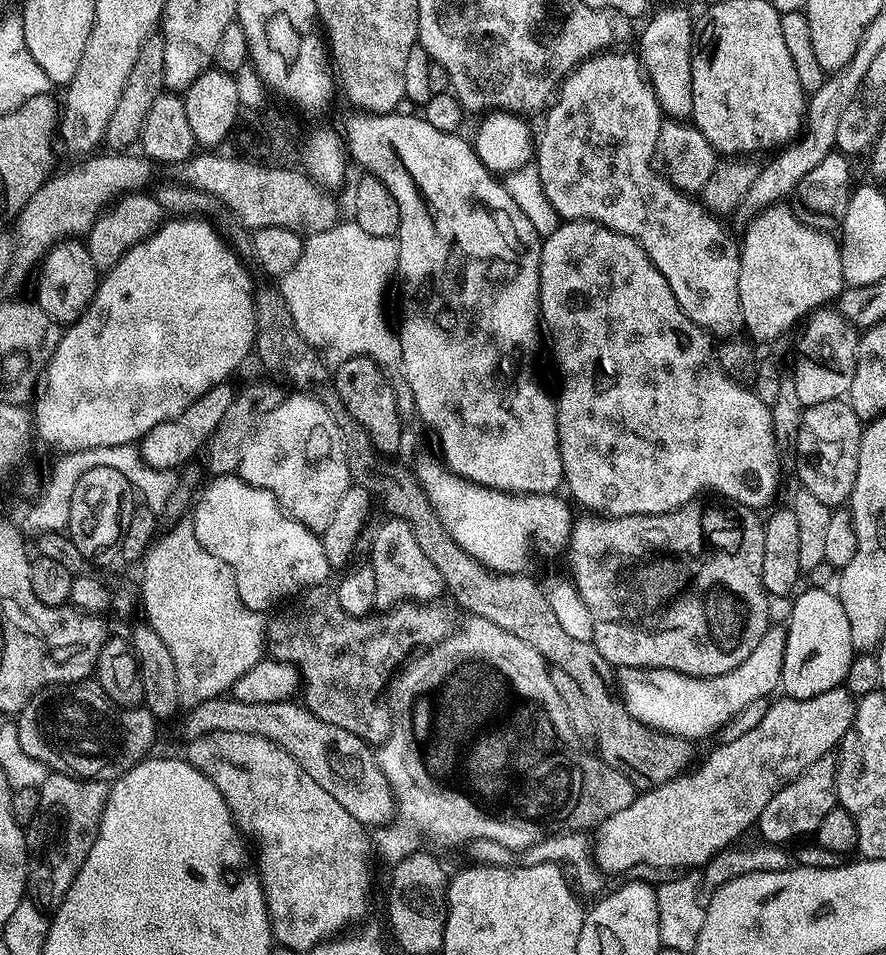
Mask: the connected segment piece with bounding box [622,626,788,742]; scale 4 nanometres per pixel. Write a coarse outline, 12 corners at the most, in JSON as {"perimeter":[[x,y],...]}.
{"perimeter":[[768,627],[724,676],[636,677],[623,704],[698,742],[780,688],[787,637]]}

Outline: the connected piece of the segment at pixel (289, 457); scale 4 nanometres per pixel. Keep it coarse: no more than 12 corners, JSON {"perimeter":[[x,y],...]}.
{"perimeter":[[330,410],[263,413],[238,475],[323,534],[352,478]]}

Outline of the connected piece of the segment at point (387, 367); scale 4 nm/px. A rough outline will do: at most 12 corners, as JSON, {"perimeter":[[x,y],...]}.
{"perimeter":[[354,222],[303,237],[280,293],[335,366],[398,371],[384,317],[400,245]]}

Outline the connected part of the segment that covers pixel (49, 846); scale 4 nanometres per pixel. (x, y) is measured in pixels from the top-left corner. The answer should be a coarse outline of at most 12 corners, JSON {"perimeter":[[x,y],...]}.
{"perimeter":[[48,774],[26,828],[27,895],[55,910],[90,854],[102,780]]}

